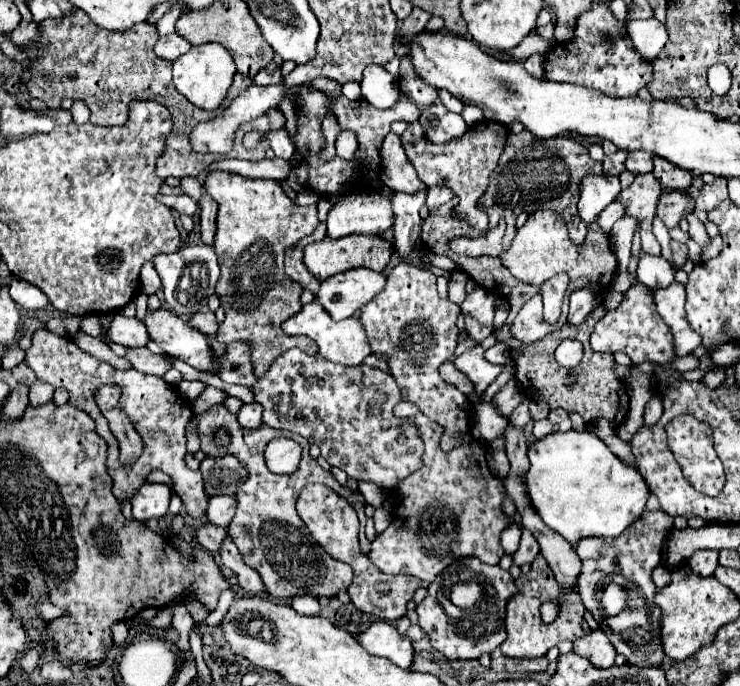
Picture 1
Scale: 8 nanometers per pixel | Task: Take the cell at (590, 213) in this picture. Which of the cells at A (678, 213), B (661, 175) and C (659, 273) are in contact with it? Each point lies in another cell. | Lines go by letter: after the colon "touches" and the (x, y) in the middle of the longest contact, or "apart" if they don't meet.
A: apart
B: apart
C: apart

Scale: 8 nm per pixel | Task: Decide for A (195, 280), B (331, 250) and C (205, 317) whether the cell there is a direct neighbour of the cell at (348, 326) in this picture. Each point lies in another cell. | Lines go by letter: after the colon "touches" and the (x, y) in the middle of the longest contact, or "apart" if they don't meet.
A: apart
B: apart
C: apart

